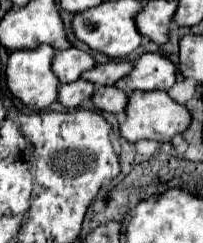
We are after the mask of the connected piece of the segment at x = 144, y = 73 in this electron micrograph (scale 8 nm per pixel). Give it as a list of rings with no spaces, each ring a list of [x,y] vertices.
[[[143,54],[133,70],[115,86],[129,92],[135,90],[169,90],[175,84],[175,66],[161,54]]]

